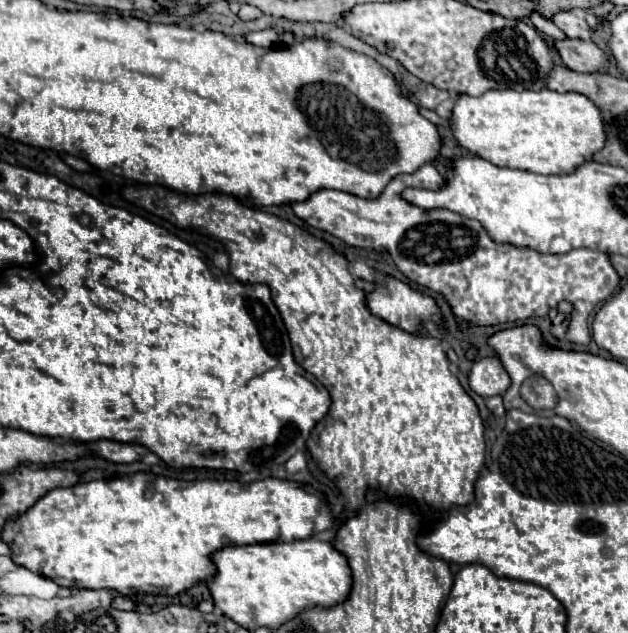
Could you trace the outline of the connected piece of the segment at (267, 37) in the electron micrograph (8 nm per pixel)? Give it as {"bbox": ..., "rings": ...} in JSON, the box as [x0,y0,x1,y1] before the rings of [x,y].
{"bbox":[246,29,278,47],"rings":[[[264,29],[264,31],[254,31],[246,35],[246,41],[258,47],[274,47],[278,43],[278,33],[274,29]]]}

